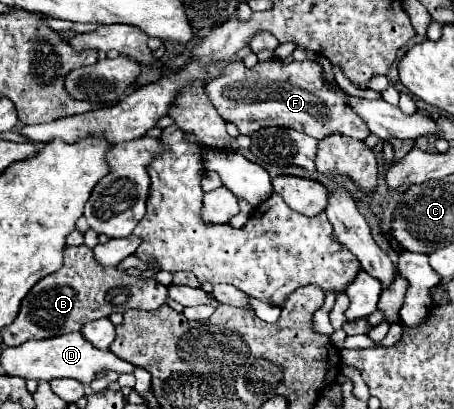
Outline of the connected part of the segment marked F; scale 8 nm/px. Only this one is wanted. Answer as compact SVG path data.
M271 59L257 63L253 69L247 69L243 61L235 61L233 69L227 67L221 77L205 85L205 93L217 113L225 121L235 123L243 135L253 135L257 129L271 125L297 129L315 139L343 133L363 141L369 135L363 119L345 105L341 89L329 87L321 67L313 61L291 61L283 65L279 59Z

